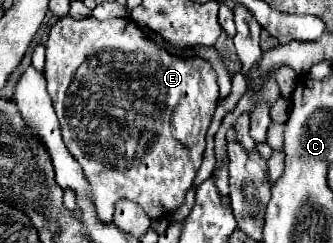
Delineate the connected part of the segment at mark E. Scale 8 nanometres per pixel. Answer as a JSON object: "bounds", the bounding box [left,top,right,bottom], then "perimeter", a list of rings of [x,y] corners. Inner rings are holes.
{"bounds":[44,17,218,223],"perimeter":[[[62,17],[58,19],[48,33],[48,41],[46,41],[46,67],[44,67],[44,77],[48,81],[48,93],[52,97],[56,115],[60,119],[60,129],[62,129],[62,139],[68,147],[68,151],[76,157],[76,161],[82,165],[90,185],[92,185],[92,193],[94,193],[94,201],[96,201],[96,209],[98,209],[98,217],[104,223],[112,221],[112,213],[114,213],[114,203],[118,199],[130,199],[134,203],[138,203],[146,215],[150,219],[160,219],[166,217],[170,211],[176,211],[186,197],[186,191],[192,187],[194,177],[200,169],[202,163],[202,153],[204,153],[204,137],[206,131],[198,131],[198,135],[192,131],[202,123],[210,123],[212,113],[216,109],[218,103],[218,83],[216,83],[216,73],[212,69],[212,65],[202,59],[202,57],[178,57],[168,53],[166,49],[160,49],[154,41],[150,41],[148,37],[142,35],[142,29],[134,23],[134,21],[126,21],[126,19],[108,19],[108,21],[98,21],[94,17],[84,17],[84,19],[74,19],[74,17]],[[174,133],[178,135],[178,139],[194,139],[194,143],[180,143]]]}

